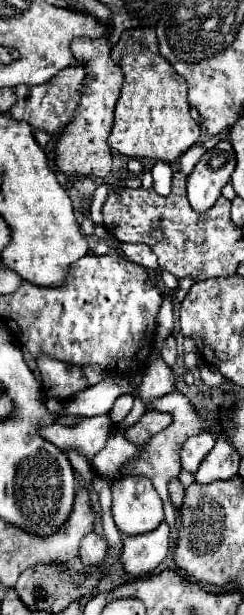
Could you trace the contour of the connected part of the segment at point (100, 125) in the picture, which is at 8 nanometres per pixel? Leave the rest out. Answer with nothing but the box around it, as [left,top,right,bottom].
[55,37,123,177]

